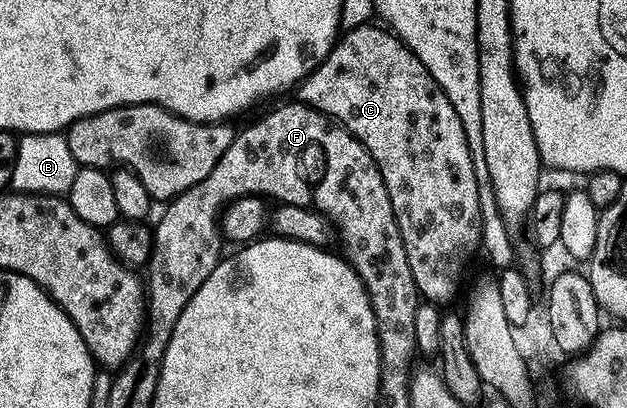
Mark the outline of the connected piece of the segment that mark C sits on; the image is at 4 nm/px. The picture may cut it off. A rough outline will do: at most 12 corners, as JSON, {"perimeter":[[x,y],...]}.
{"perimeter":[[361,25],[299,101],[375,159],[417,292],[445,307],[482,240],[463,123]]}

